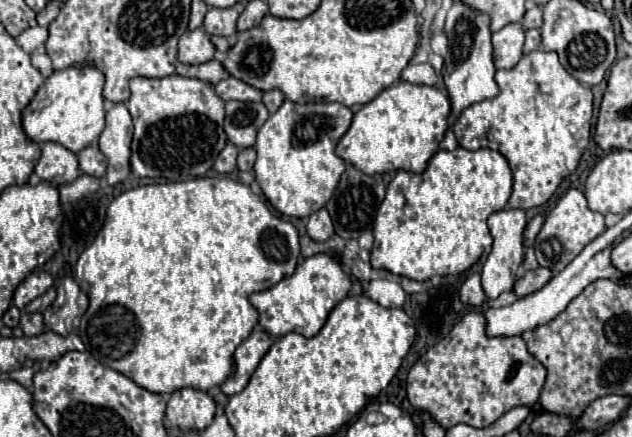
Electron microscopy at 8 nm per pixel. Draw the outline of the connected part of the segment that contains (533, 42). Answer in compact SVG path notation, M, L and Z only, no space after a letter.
M526 30L526 44L524 44L524 52L532 52L540 46L542 42L542 36L540 36L540 30Z

